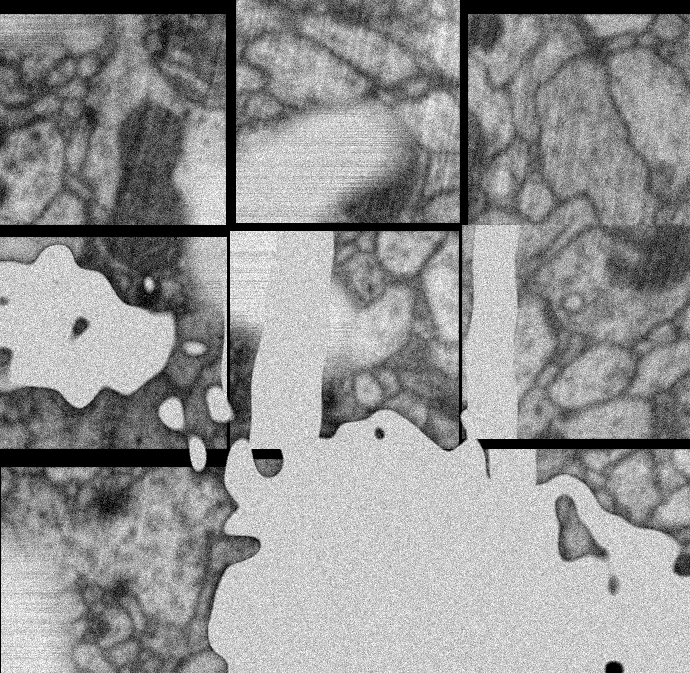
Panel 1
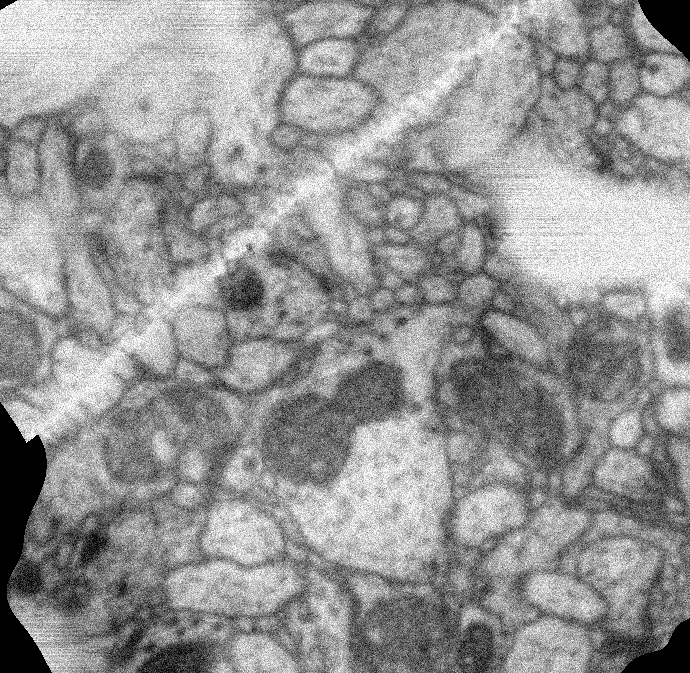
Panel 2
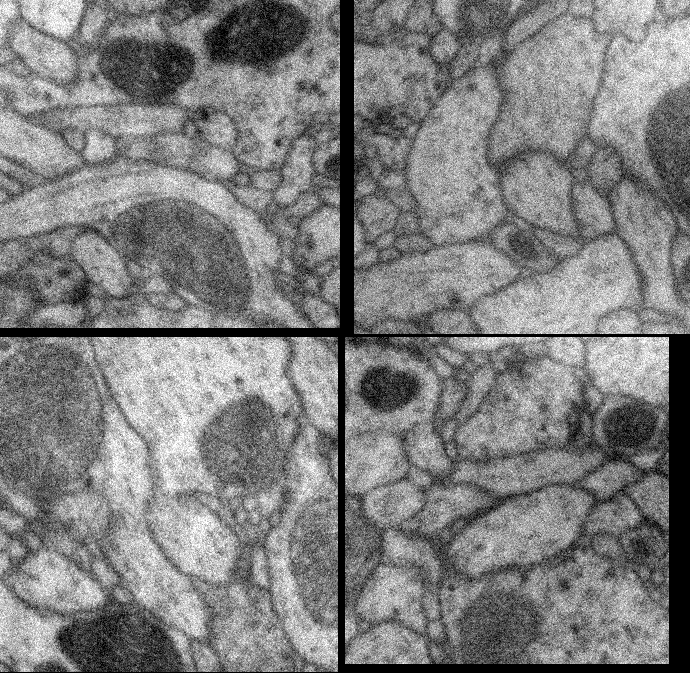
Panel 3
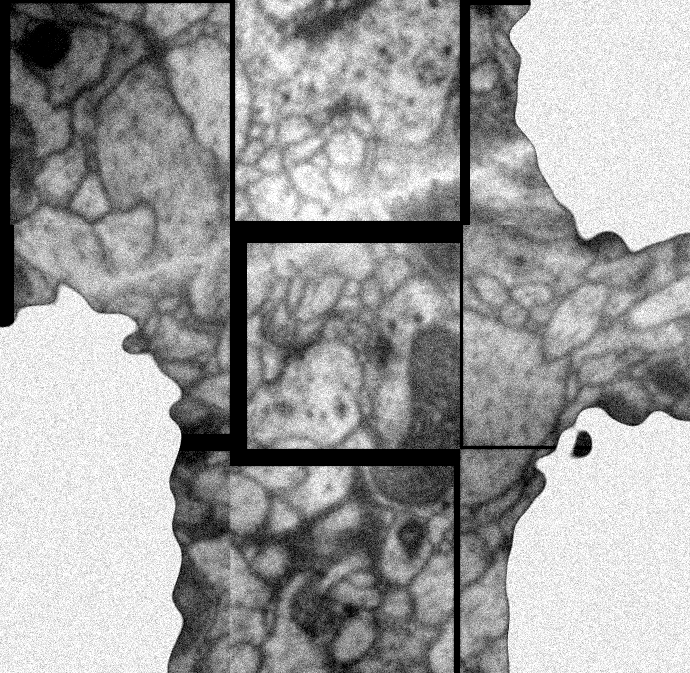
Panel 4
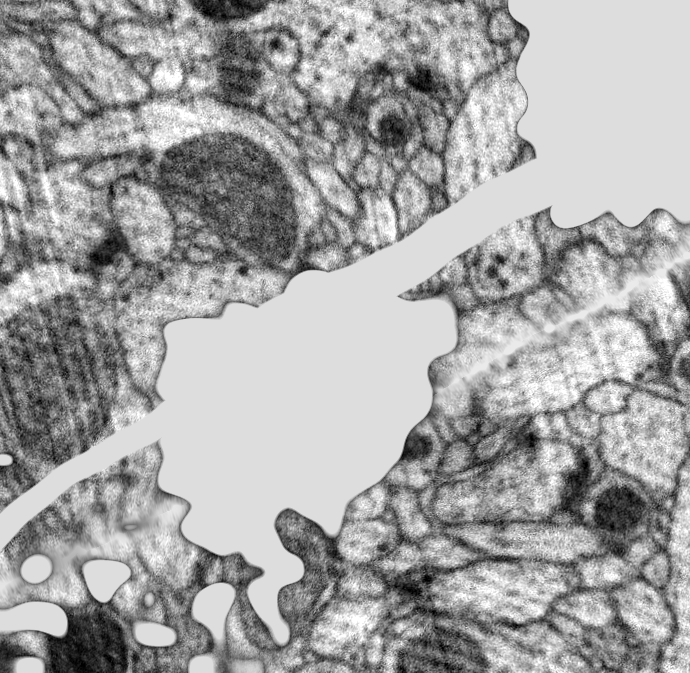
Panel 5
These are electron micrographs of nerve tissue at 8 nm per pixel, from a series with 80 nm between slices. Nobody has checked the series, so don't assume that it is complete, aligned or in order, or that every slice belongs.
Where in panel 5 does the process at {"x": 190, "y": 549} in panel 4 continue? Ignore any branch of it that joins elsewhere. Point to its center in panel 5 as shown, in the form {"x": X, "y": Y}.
{"x": 340, "y": 630}

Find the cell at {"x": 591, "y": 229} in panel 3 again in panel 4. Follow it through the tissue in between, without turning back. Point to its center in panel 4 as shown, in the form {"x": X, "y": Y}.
{"x": 91, "y": 201}

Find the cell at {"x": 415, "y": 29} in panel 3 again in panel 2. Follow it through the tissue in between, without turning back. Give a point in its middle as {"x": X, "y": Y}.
{"x": 594, "y": 82}

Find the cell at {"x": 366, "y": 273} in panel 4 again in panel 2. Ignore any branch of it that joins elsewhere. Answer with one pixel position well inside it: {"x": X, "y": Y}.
{"x": 435, "y": 288}

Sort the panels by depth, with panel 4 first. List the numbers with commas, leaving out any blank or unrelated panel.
4, 1, 2, 5, 3

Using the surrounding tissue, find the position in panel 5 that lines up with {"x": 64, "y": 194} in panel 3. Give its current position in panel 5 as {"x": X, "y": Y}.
{"x": 117, "y": 122}

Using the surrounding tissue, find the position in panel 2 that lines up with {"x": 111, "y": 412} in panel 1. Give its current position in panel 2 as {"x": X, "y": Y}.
{"x": 129, "y": 496}

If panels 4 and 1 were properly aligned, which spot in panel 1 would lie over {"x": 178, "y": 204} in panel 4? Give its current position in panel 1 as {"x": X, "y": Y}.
{"x": 615, "y": 206}

